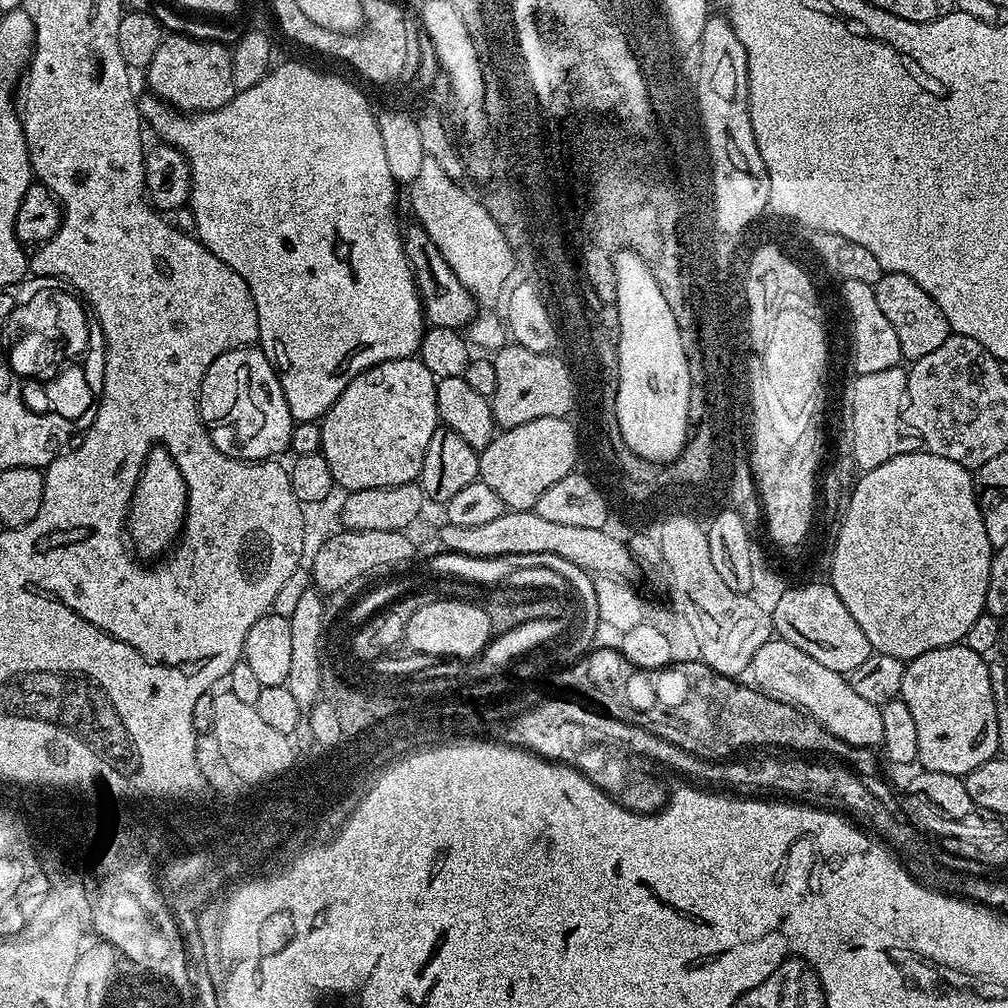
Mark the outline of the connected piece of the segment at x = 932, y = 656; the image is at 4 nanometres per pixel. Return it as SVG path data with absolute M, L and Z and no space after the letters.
M963 642L907 661L899 699L904 700L914 718L916 759L923 771L963 778L987 760L997 759L998 718L988 663Z

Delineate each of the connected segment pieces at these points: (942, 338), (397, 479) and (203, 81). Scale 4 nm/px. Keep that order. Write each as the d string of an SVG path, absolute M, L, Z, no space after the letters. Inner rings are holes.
M885 272L884 277L875 284L878 307L882 314L886 314L886 319L890 321L890 326L894 326L894 334L898 334L898 346L900 355L905 361L913 362L933 353L946 342L950 335L950 329L946 322L946 314L938 310L938 302L914 282L914 278L906 278L906 274L897 272Z
M409 358L387 360L365 368L353 378L350 386L346 386L338 402L334 402L319 421L322 430L320 452L330 465L330 474L334 474L337 485L341 489L344 487L345 493L419 481L426 446L430 446L430 438L434 438L434 430L440 419L436 405L436 382L437 377L433 376L423 360Z
M165 35L162 46L154 53L154 59L146 70L151 95L160 97L165 104L184 114L193 112L213 112L236 97L237 88L232 81L232 53L229 45L219 44L216 40L195 40L192 36Z

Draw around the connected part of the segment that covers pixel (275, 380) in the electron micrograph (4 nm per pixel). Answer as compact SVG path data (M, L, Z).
M259 347L235 348L214 358L200 387L200 417L214 446L231 460L263 462L283 457L283 452L287 453L290 449L290 434L294 423L290 406L286 402L276 368L264 357Z

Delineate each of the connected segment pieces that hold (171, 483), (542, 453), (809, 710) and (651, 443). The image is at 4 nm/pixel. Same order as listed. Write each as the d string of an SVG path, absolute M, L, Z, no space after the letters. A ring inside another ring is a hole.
M157 446L146 458L142 474L132 495L132 505L126 517L126 536L135 555L160 556L179 541L184 530L184 516L188 512L188 487L167 448Z
M562 416L534 418L534 422L522 422L522 426L497 431L490 446L482 449L478 479L490 486L498 498L502 498L505 509L514 512L533 511L538 498L542 498L542 494L546 494L554 482L566 478L577 467L578 428L570 421Z
M773 638L767 640L754 654L750 669L751 683L761 692L776 700L785 700L801 712L817 720L827 732L842 742L857 746L880 746L882 736L881 705L866 702L854 694L845 673L826 670L822 662L814 662L810 654L798 650L790 642Z
M620 256L620 308L624 330L614 363L620 373L621 428L638 455L676 458L688 404L688 368L684 368L676 324L672 324L674 312L668 312L664 296L656 292L656 284L648 280L648 272L644 272L644 264L636 256Z

